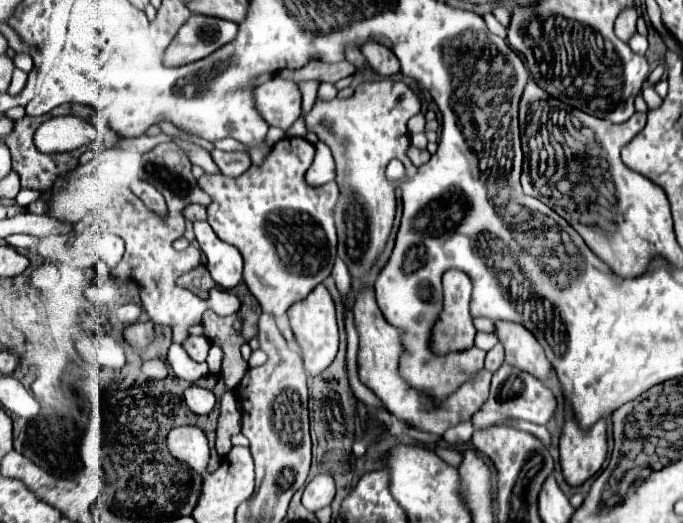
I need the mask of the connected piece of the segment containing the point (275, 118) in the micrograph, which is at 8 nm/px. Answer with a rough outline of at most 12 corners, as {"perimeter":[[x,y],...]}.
{"perimeter":[[275,75],[255,87],[261,117],[287,131],[301,115],[301,93]]}

